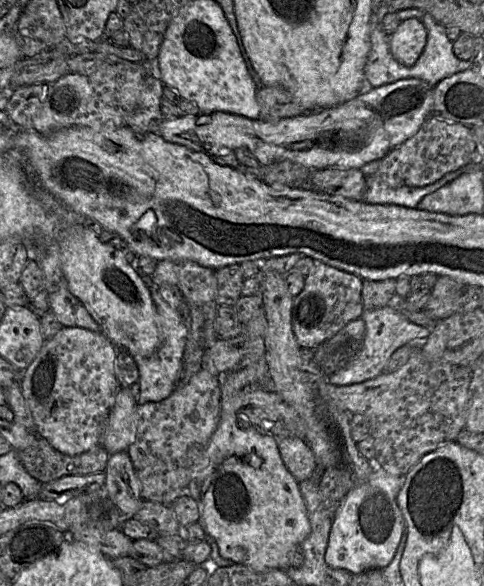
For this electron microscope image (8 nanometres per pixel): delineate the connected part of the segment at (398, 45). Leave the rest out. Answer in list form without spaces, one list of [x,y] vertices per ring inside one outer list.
[[[418,18],[402,20],[389,36],[393,57],[405,66],[413,65],[422,54],[427,42],[427,31]]]

